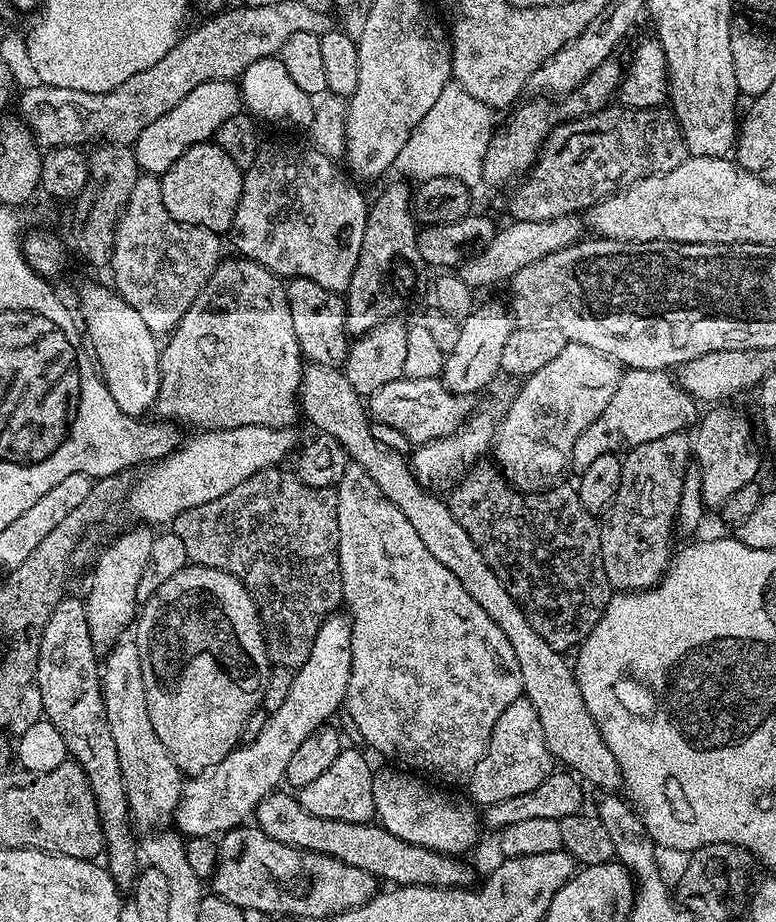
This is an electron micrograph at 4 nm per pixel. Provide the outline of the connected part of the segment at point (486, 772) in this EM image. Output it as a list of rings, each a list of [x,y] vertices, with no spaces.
[[[518,698],[496,719],[483,756],[466,777],[468,792],[477,805],[501,804],[503,800],[515,800],[541,784],[553,768],[554,758],[548,752],[536,711],[529,700]]]

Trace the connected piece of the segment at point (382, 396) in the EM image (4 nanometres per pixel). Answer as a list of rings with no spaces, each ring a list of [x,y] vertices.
[[[401,378],[386,382],[377,392],[371,393],[366,400],[366,412],[377,424],[394,426],[407,438],[409,445],[419,446],[436,436],[448,436],[461,427],[465,419],[464,404],[459,395],[449,392],[436,378]]]

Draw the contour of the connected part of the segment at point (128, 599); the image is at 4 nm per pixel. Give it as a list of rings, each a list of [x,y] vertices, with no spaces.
[[[148,526],[136,527],[140,528],[128,528],[121,536],[114,537],[96,560],[96,569],[92,572],[92,585],[89,586],[88,596],[86,595],[84,600],[84,614],[88,619],[89,634],[96,646],[111,645],[121,635],[119,632],[123,630],[124,624],[131,625],[137,615],[138,578],[145,569],[154,532]]]

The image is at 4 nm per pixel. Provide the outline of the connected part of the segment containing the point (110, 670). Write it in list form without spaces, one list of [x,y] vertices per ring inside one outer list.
[[[121,639],[119,642],[113,643],[111,647],[107,649],[108,657],[103,657],[102,667],[100,668],[100,691],[104,694],[104,709],[106,710],[106,722],[110,726],[110,738],[114,738],[114,750],[118,750],[118,762],[120,763],[120,769],[122,770],[122,778],[124,779],[124,785],[126,786],[126,794],[128,795],[128,810],[129,813],[137,825],[140,824],[144,828],[152,828],[158,824],[164,824],[173,819],[174,811],[177,801],[180,800],[180,789],[182,787],[182,773],[176,764],[172,760],[172,756],[166,750],[166,746],[162,746],[162,742],[156,734],[154,734],[154,728],[150,726],[149,714],[146,710],[146,702],[144,701],[144,687],[142,686],[142,666],[138,662],[138,650],[135,643],[131,639]]]

